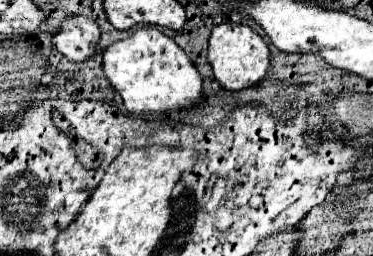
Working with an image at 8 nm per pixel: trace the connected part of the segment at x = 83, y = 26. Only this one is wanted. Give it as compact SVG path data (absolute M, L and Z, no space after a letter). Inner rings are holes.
M84 16L66 18L52 34L52 44L58 52L74 62L88 60L100 40L100 28L96 20Z

